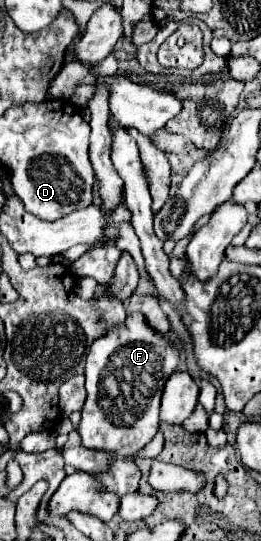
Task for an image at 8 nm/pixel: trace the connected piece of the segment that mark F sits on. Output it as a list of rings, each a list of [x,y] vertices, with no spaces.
[[[133,313],[127,315],[121,325],[113,325],[101,335],[97,341],[93,341],[89,355],[87,355],[87,367],[85,367],[85,387],[87,387],[87,401],[81,411],[81,423],[74,426],[66,418],[61,419],[56,425],[56,431],[59,434],[68,435],[71,431],[79,431],[83,445],[91,449],[105,449],[113,451],[113,465],[107,473],[99,473],[99,483],[105,491],[113,491],[119,497],[125,493],[131,493],[137,489],[141,471],[137,469],[135,461],[129,459],[129,455],[135,455],[139,449],[143,449],[157,433],[159,427],[159,405],[161,405],[161,393],[165,387],[165,381],[171,377],[171,373],[177,371],[179,365],[179,349],[175,343],[171,343],[167,337],[157,333],[145,317]]]

